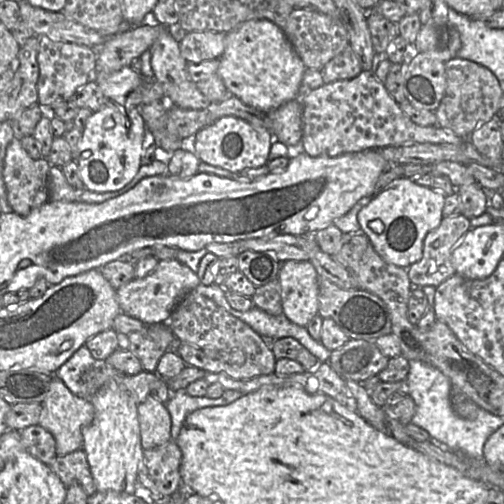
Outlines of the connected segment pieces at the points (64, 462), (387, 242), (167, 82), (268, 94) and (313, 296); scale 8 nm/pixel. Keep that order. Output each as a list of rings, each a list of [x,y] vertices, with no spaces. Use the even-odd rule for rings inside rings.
[[[82,449],[56,456],[48,466],[66,487],[78,484],[88,497],[97,492],[86,454]]]
[[[401,177],[392,181],[363,206],[357,220],[361,230],[384,261],[407,269],[421,259],[426,235],[440,225],[445,197],[431,187],[420,186],[410,178]],[[375,219],[383,222],[384,229],[381,233],[375,233],[369,227],[369,222]]]
[[[169,30],[163,31],[150,48],[154,78],[161,84],[169,105],[182,109],[202,110],[211,103],[196,87],[187,73],[187,61],[181,55],[179,42]]]
[[[249,20],[225,35],[219,75],[234,97],[265,114],[285,102],[298,99],[306,66],[283,29],[269,20]]]
[[[288,260],[281,264],[282,313],[294,324],[306,327],[319,314],[319,276],[310,261]]]

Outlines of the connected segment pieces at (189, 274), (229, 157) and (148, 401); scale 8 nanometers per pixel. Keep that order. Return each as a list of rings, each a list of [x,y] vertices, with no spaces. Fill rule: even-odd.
[[[177,258],[160,260],[153,271],[143,278],[134,278],[116,290],[121,312],[146,324],[168,322],[171,312],[187,293],[200,284],[199,277]]]
[[[225,116],[193,136],[193,152],[201,162],[236,173],[266,165],[273,142],[274,137],[267,128],[254,126],[237,117]]]
[[[149,395],[137,408],[143,450],[150,450],[169,442],[171,416],[165,404]]]

